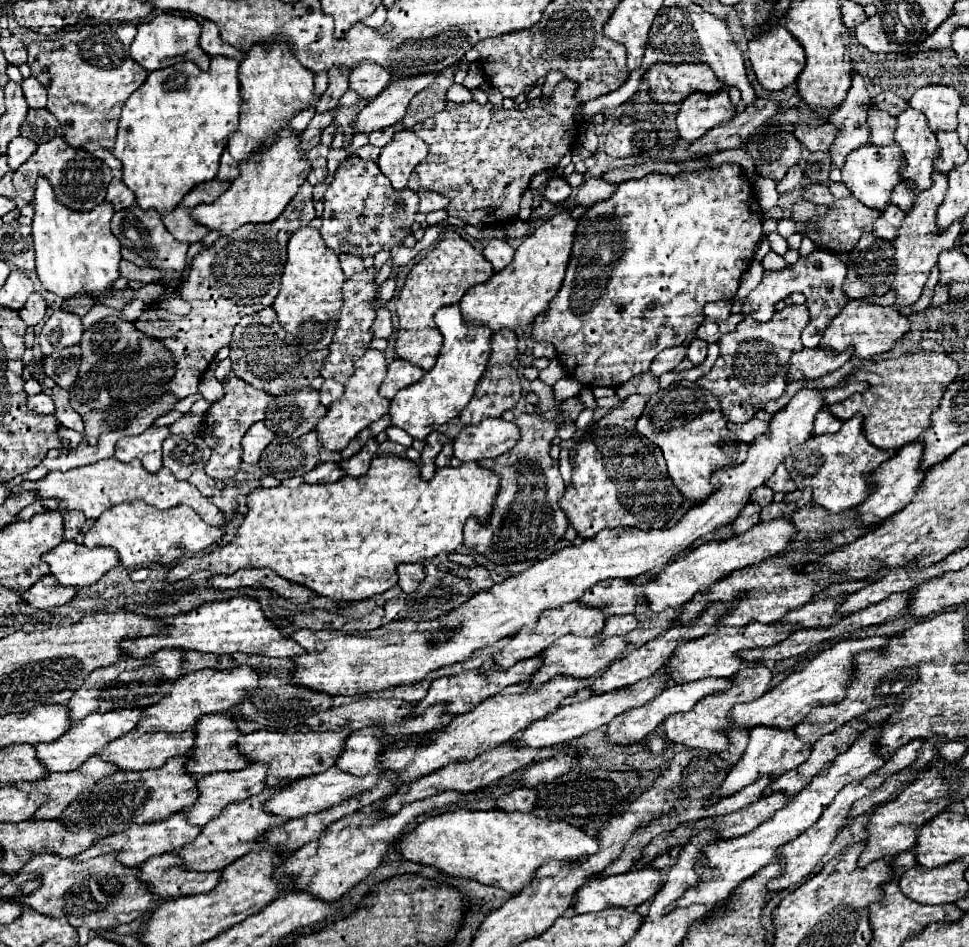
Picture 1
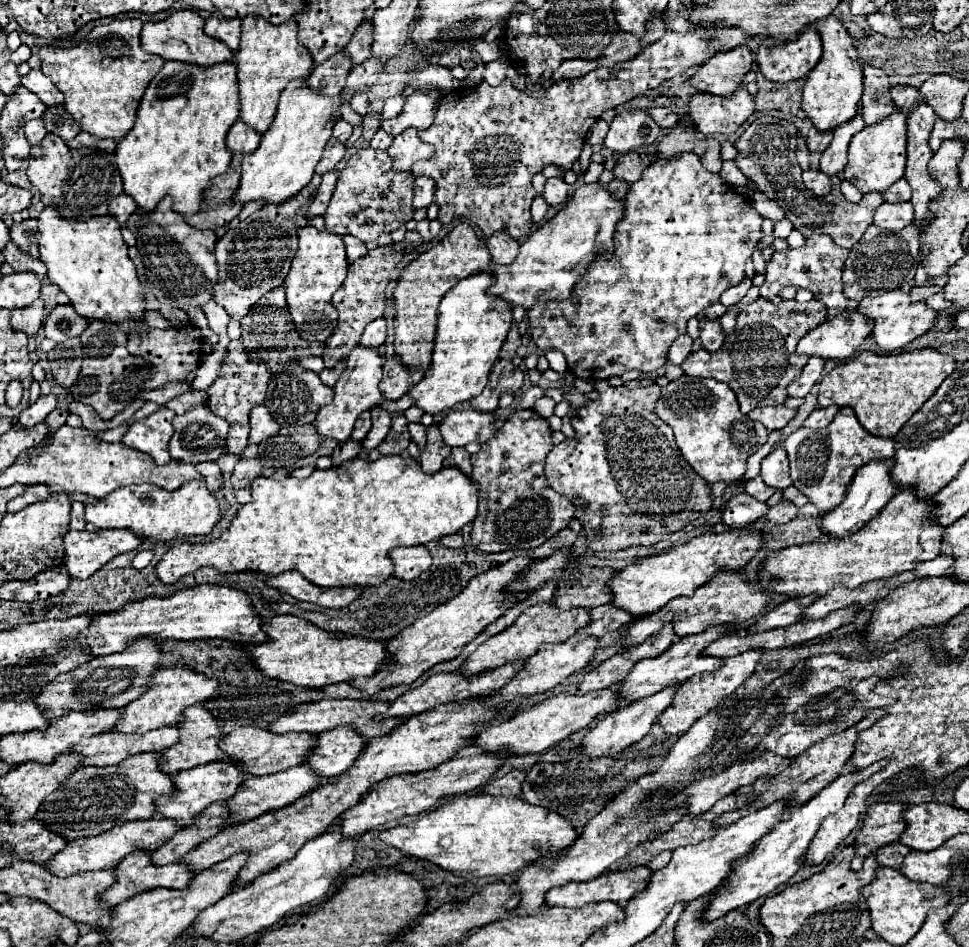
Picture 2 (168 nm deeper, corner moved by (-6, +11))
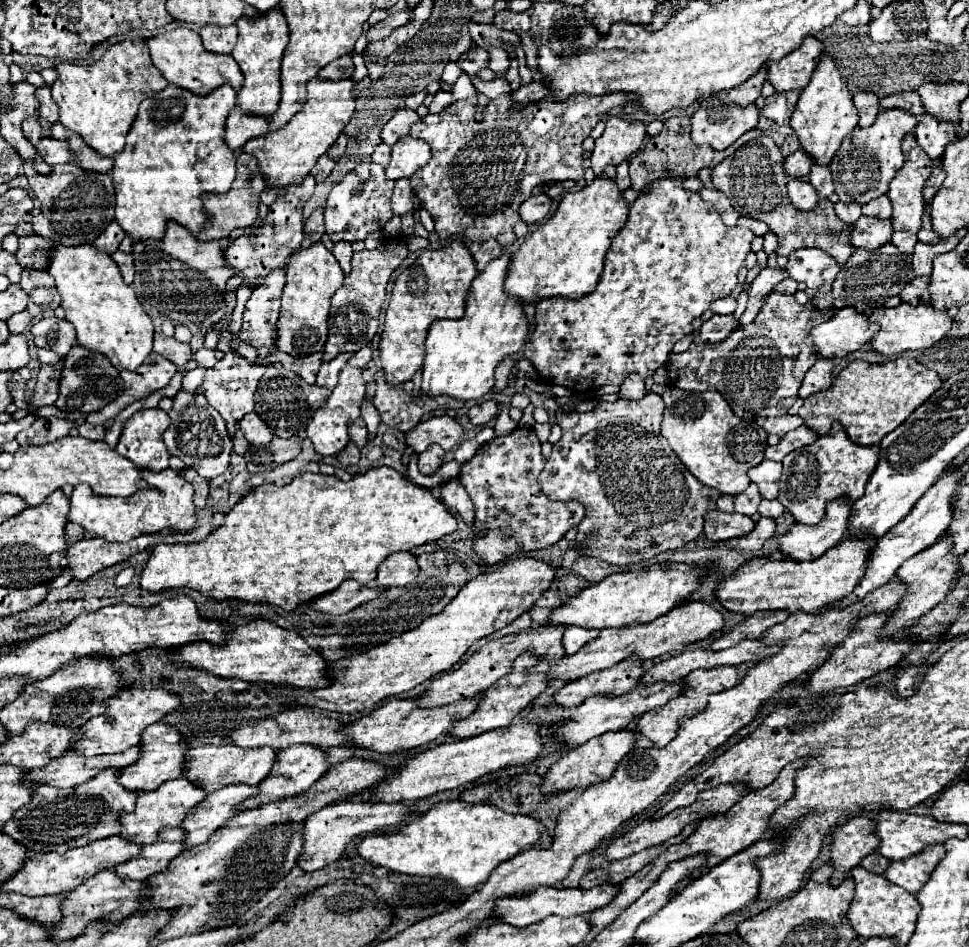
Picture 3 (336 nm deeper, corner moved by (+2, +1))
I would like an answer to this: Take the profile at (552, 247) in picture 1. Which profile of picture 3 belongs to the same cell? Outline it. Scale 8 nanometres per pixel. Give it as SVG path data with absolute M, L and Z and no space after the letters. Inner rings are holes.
M595 177L595 181L589 183L587 187L583 187L581 191L565 193L555 215L551 219L547 219L543 225L539 225L521 243L519 251L515 251L513 263L509 267L509 275L505 281L505 291L512 295L519 295L523 303L533 303L533 301L537 303L539 299L549 299L549 297L557 297L557 295L579 299L579 297L591 293L599 281L603 261L605 261L605 253L609 251L613 237L627 223L627 215L629 215L629 205L623 201L623 193L619 191L617 183L609 177ZM531 291L535 293L535 297L520 295L521 293L531 293Z

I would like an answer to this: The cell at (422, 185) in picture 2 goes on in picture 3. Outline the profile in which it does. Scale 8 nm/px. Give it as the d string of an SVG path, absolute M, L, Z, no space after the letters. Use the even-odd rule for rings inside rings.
M407 179L395 181L395 189L393 189L393 195L391 195L391 209L393 209L395 215L405 215L405 213L413 211L411 195L407 195Z

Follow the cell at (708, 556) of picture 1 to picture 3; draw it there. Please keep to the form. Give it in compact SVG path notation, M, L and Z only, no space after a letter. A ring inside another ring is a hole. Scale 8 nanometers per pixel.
M659 563L637 571L615 573L607 579L585 587L579 595L567 599L567 603L553 609L549 623L553 625L577 625L583 629L607 629L625 627L631 623L649 623L659 615L671 611L679 601L687 599L693 587L699 585L703 571L685 563Z

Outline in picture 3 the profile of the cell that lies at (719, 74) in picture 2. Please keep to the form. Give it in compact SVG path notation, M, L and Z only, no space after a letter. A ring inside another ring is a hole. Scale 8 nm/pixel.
M761 67L761 71L759 71L757 75L753 75L753 77L747 79L747 81L743 81L739 87L735 87L735 89L731 89L731 91L719 93L719 97L721 97L723 101L727 101L727 103L733 103L733 101L735 101L735 103L739 103L739 105L751 105L751 103L755 103L755 99L761 95L761 87L763 87L765 79L767 79L767 69Z

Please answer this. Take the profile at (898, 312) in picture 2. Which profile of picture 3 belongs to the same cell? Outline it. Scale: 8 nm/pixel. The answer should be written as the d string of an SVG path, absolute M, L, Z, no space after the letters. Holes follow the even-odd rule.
M901 303L899 307L893 307L893 309L879 307L869 317L871 317L871 323L877 323L881 327L875 333L871 345L877 353L881 353L885 357L895 357L895 355L905 353L905 351L929 349L937 341L941 341L953 325L953 319L947 315L947 311L937 311L925 303L919 303L917 307L911 307L909 303Z

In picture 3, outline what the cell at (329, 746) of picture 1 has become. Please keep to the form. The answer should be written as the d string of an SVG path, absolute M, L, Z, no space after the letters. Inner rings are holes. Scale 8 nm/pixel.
M225 743L225 745L199 745L191 747L185 753L185 777L205 789L207 793L217 791L225 785L233 783L245 783L245 785L259 785L265 775L269 775L271 767L275 765L275 753L271 747L261 749L241 749L237 745Z

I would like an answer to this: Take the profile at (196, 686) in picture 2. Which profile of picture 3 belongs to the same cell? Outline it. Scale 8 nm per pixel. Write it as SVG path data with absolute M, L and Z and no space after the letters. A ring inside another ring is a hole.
M123 689L111 699L107 699L107 709L103 715L91 717L85 725L81 725L83 733L79 739L71 743L71 751L83 753L87 757L101 755L101 753L121 753L129 747L135 747L139 743L139 733L151 725L163 719L169 711L173 711L179 705L179 697L171 695L165 689Z

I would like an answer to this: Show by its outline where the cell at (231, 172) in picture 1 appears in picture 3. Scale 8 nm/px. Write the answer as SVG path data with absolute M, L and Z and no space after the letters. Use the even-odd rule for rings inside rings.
M233 107L227 117L227 145L239 151L249 139L267 133L267 121L259 115L251 115L241 107Z

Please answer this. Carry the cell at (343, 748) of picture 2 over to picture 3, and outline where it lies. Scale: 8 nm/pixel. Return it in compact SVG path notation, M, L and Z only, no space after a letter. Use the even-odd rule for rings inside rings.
M291 745L291 747L287 747L287 749L277 749L277 759L275 759L273 769L271 769L269 775L257 785L259 793L257 793L257 795L251 795L251 797L245 799L243 803L239 803L235 809L237 809L237 811L245 811L245 809L259 807L259 805L263 805L263 803L269 803L269 801L279 801L279 799L297 795L297 793L309 789L321 775L325 775L327 769L329 769L327 757L325 757L325 753L323 753L321 749L317 749L317 747L311 747L311 745Z

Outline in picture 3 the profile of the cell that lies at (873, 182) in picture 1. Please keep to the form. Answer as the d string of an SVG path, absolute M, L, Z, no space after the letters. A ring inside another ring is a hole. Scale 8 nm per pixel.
M883 109L879 111L875 123L871 127L855 127L841 143L837 155L829 163L835 193L843 203L859 203L865 205L871 199L877 199L883 195L891 183L891 179L897 175L899 167L903 167L903 153L901 153L901 141L907 133L913 133L917 125L917 119L909 115L907 111L899 109Z

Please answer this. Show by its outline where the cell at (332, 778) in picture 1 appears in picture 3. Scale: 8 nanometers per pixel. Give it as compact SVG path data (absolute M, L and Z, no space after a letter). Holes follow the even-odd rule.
M229 785L215 793L209 793L199 805L195 805L187 817L183 819L181 827L185 831L185 847L195 847L207 843L209 835L221 827L227 819L237 815L235 805L253 795L257 787L249 785Z

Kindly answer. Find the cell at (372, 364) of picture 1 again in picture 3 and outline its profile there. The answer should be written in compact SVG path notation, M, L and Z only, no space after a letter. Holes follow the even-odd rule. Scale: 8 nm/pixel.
M345 365L339 371L339 383L337 387L327 395L325 403L315 411L311 423L307 425L307 437L311 439L315 451L323 457L327 455L337 455L347 443L349 443L349 425L359 417L359 409L365 397L365 381L361 377L361 369L359 367L351 367Z

